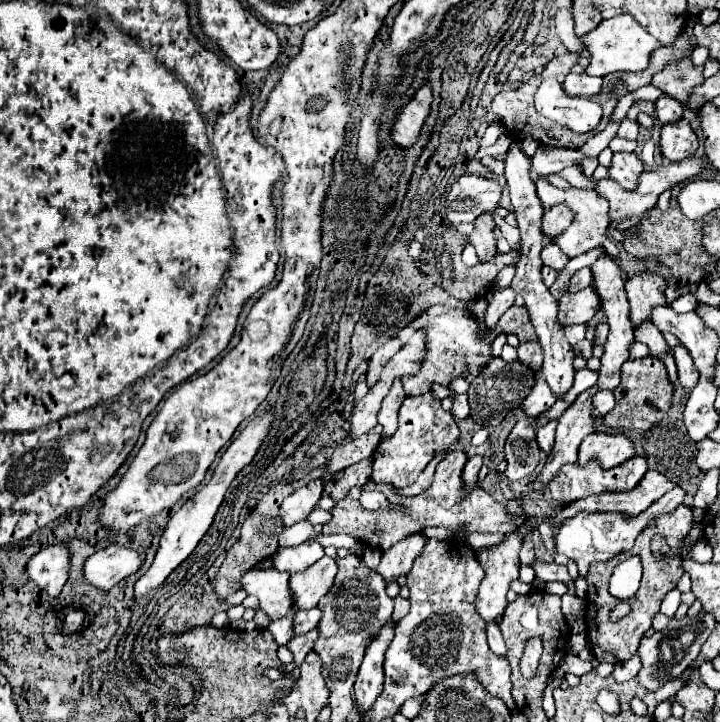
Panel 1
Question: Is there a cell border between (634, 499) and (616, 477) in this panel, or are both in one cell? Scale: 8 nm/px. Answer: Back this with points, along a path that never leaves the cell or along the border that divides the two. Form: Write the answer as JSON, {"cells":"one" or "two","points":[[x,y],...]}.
{"cells":"two","points":[[559,508],[593,494],[634,490],[635,486],[639,485],[643,476],[648,472],[648,469]]}

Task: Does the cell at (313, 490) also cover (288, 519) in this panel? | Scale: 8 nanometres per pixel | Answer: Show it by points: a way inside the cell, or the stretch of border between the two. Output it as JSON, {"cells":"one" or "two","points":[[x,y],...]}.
{"cells":"one","points":[[303,505]]}

